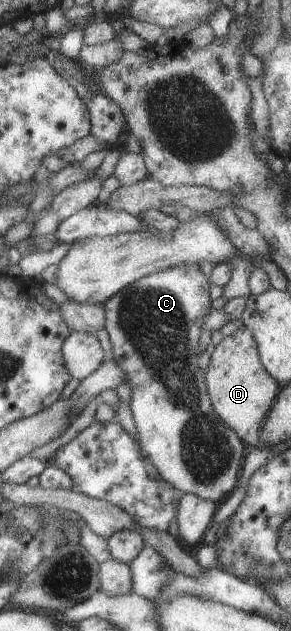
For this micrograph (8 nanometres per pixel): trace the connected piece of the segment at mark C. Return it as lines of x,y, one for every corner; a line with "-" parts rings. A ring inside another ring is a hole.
179,263
149,273
125,285
104,301
103,327
111,342
111,357
121,373
125,373
123,383
127,383
132,393
128,405
142,453
155,467
158,475
181,494
191,493
218,505
236,489
245,453
244,443
215,415
204,373
199,368
198,356
195,354
203,319
212,310
209,284
208,277
199,271
197,264

